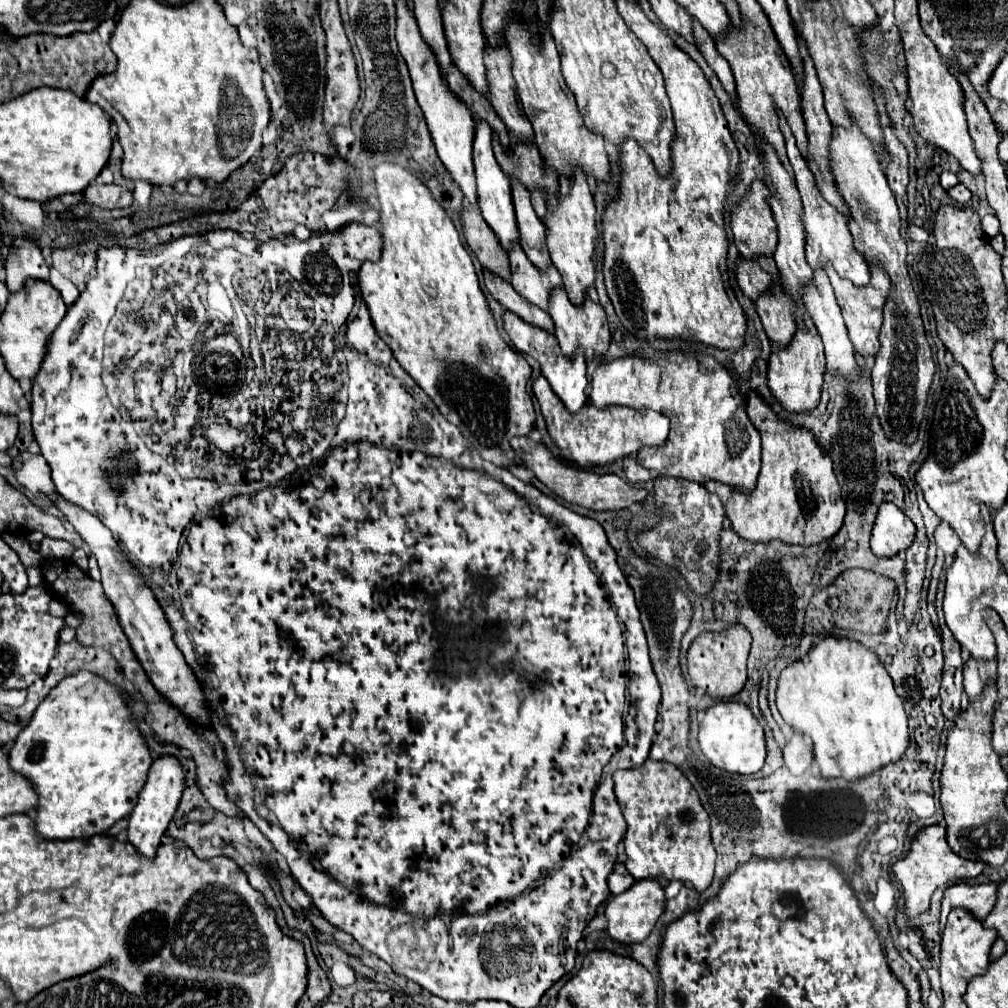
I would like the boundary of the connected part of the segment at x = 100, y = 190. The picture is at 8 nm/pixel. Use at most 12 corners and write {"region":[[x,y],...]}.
{"region":[[89,184],[87,204],[125,208],[133,192],[117,184]]}

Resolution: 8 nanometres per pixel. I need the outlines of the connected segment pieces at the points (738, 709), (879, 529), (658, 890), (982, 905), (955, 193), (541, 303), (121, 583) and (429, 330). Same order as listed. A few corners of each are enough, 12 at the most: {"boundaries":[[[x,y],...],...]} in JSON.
{"boundaries":[[[717,700],[699,748],[721,770],[753,774],[765,732],[747,704]],[[883,502],[871,530],[871,550],[891,558],[907,550],[915,524]],[[637,880],[605,904],[607,932],[623,944],[649,936],[665,912],[657,880]],[[953,884],[943,894],[941,928],[953,908],[983,920],[997,884]],[[957,184],[949,190],[957,204],[969,204],[971,192],[965,184]],[[511,248],[511,286],[547,310],[559,270],[539,272],[521,248]],[[53,504],[87,542],[103,590],[155,688],[211,726],[173,630],[117,540],[77,504]],[[379,164],[377,334],[483,460],[523,464],[529,362],[457,228]]]}

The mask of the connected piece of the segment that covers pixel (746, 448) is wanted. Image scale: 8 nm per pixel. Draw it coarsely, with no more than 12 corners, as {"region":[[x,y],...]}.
{"region":[[683,350],[597,366],[589,398],[671,416],[637,460],[751,490],[761,436],[737,380]]}

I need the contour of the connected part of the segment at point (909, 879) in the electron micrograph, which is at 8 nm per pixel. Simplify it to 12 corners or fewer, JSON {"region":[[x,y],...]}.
{"region":[[943,822],[921,828],[891,870],[907,916],[939,886],[979,876],[983,862],[951,852]]}

